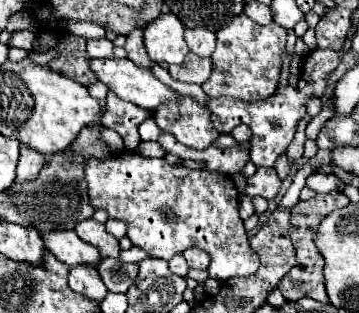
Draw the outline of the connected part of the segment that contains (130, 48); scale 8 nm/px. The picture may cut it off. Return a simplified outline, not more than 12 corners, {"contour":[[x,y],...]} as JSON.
{"contour":[[134,29],[126,39],[126,57],[144,69],[154,63],[146,55],[142,29]]}

